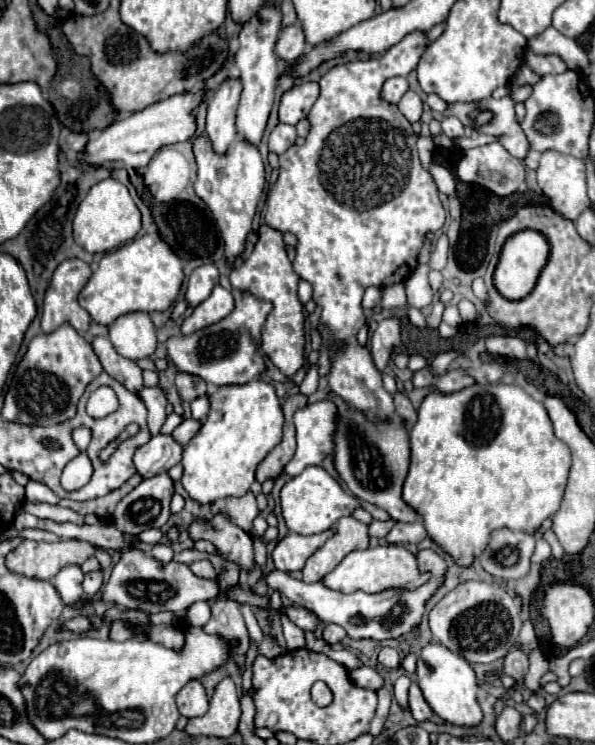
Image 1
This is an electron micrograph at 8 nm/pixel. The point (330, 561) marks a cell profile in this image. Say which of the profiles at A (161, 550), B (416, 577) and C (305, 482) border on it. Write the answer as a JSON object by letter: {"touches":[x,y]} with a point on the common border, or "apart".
{"A":"apart","B":{"touches":[343,558]},"C":{"touches":[342,516]}}

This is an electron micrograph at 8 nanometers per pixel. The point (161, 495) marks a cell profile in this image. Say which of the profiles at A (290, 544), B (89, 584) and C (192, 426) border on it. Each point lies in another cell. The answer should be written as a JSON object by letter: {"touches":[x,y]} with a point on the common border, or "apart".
{"A":"apart","B":"apart","C":"apart"}

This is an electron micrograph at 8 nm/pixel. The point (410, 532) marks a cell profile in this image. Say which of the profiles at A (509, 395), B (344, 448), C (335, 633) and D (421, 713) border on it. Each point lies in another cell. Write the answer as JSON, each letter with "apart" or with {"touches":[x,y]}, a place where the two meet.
{"A":{"touches":[425,528]},"B":{"touches":[408,522]},"C":"apart","D":"apart"}

